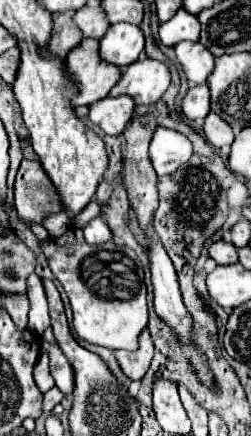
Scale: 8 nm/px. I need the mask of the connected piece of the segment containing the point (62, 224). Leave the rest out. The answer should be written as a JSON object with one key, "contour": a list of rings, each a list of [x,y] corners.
{"contour":[[[62,211],[48,215],[42,224],[48,231],[49,236],[58,237],[68,230],[68,226],[71,227],[71,219],[69,219],[65,211]]]}

